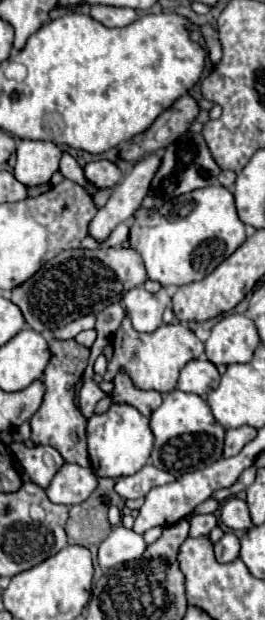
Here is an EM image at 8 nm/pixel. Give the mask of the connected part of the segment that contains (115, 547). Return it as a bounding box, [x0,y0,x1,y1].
[99,525,145,567]

